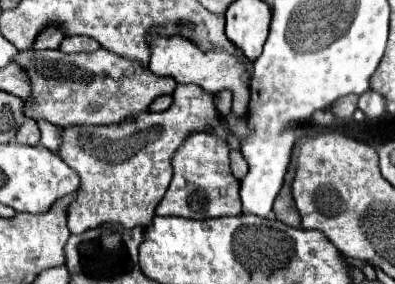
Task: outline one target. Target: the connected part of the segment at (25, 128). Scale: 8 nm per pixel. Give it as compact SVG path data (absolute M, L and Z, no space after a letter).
M24 119L22 127L16 131L16 141L22 145L38 145L40 143L38 123L34 119Z

